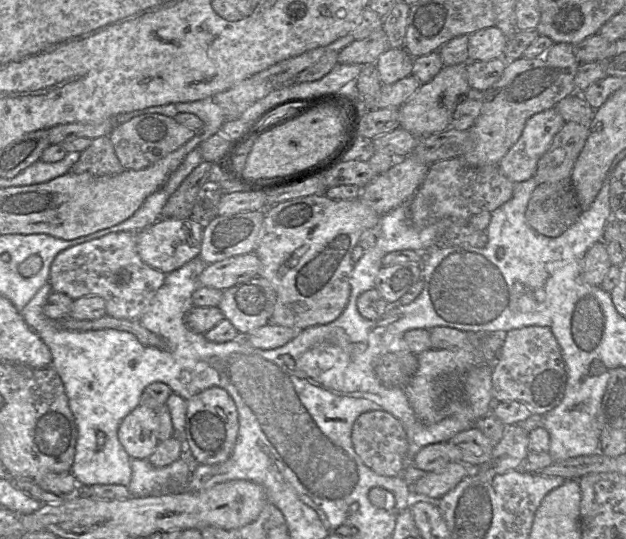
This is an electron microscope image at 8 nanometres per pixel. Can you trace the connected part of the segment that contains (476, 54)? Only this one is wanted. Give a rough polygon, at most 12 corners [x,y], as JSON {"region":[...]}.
{"region":[[497,27],[469,35],[469,61],[502,58],[507,37]]}

